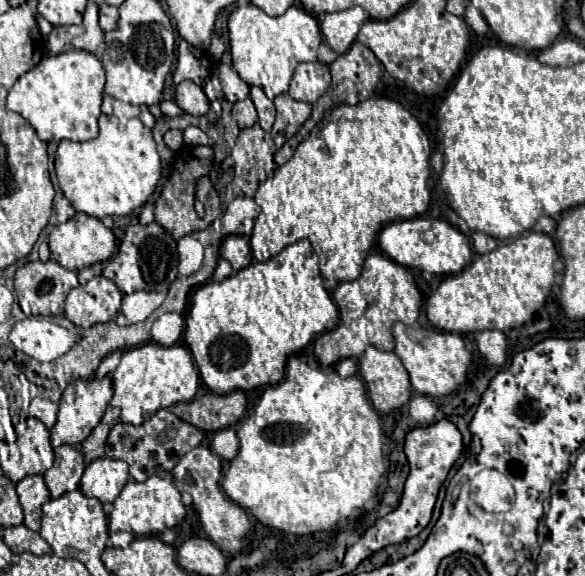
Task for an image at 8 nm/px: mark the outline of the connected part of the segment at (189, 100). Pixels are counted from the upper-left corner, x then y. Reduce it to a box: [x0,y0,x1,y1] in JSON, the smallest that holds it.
[176,80,210,116]

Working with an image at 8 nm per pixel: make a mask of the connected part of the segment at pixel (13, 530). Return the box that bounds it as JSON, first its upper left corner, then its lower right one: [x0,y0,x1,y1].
[2,524,52,554]

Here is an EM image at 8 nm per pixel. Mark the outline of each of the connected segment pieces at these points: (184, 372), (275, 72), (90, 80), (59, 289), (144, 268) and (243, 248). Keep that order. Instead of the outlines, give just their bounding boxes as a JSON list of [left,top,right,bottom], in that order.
[[110,344,200,426],[228,4,322,132],[6,50,104,142],[14,260,79,316],[102,222,178,294],[220,236,252,272]]

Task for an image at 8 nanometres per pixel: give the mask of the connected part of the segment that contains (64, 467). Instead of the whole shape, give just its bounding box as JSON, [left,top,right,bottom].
[44,444,86,498]

